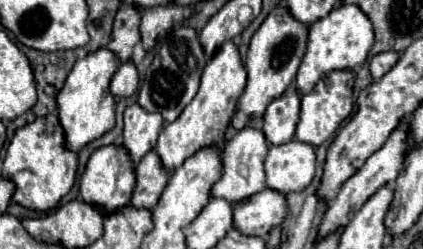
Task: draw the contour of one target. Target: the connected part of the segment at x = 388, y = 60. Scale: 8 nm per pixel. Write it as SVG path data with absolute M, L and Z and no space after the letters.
M392 51L374 55L374 57L370 59L370 73L372 73L372 77L374 77L374 79L380 79L384 73L388 73L388 71L396 65L398 57L400 57L400 53L392 53Z

